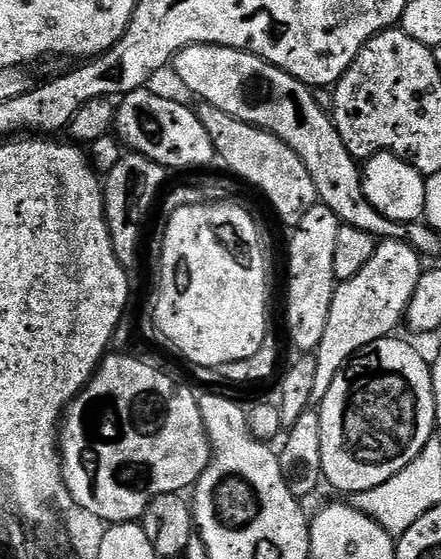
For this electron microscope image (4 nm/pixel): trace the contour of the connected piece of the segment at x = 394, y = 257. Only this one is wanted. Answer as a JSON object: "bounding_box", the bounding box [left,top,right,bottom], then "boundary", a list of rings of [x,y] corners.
{"bounding_box":[311,239,424,407],"boundary":[[[382,239],[368,264],[352,279],[341,282],[335,288],[332,307],[328,311],[328,327],[324,327],[324,339],[320,339],[314,353],[316,380],[312,387],[311,406],[321,407],[332,379],[346,366],[346,362],[364,347],[391,336],[394,328],[403,324],[406,308],[420,283],[424,272],[424,258],[406,241]]]}

